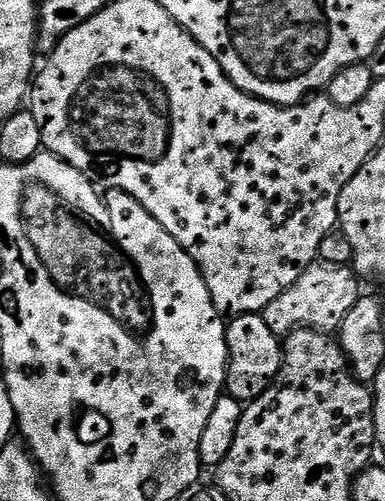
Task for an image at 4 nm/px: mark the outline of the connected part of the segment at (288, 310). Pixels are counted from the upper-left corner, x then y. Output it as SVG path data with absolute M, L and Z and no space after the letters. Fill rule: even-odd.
M316 262L304 270L291 288L262 310L261 315L267 322L268 328L280 338L299 329L335 332L340 329L351 308L363 296L360 285L362 286L361 280L352 267Z

